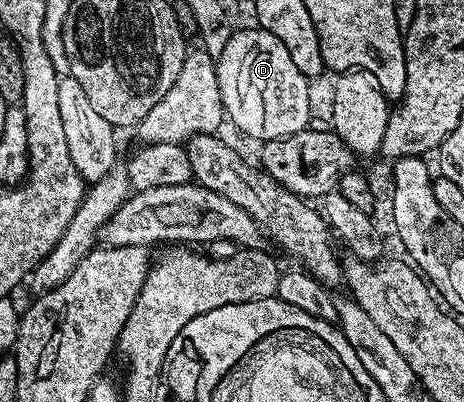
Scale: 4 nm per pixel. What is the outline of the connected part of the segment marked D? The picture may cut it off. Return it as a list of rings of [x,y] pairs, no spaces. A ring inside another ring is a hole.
[[[256,25],[251,26],[245,31],[233,30],[230,41],[226,41],[222,53],[214,59],[224,114],[229,124],[233,123],[242,134],[249,135],[252,139],[267,141],[290,137],[309,126],[308,118],[312,115],[312,95],[308,92],[310,80],[298,73],[298,65],[294,65],[286,45],[282,45],[282,41],[274,37],[274,33]]]

